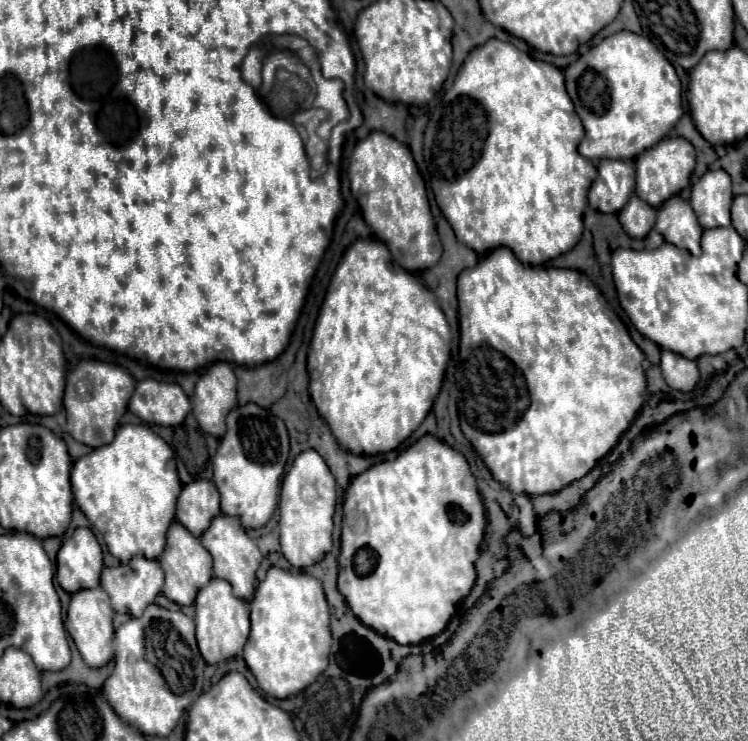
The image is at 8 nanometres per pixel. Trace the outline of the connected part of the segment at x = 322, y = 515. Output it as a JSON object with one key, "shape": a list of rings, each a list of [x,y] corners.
{"shape":[[[314,449],[300,453],[286,473],[280,493],[280,547],[292,567],[314,565],[332,549],[334,505],[336,481],[326,469],[326,461]]]}

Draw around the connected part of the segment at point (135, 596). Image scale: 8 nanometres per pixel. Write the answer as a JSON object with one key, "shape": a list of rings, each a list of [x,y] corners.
{"shape":[[[134,557],[124,565],[118,567],[104,567],[102,569],[102,589],[110,597],[110,605],[116,613],[128,613],[132,617],[140,617],[146,605],[150,605],[156,595],[162,591],[164,585],[164,571],[158,561],[148,561],[146,557]]]}

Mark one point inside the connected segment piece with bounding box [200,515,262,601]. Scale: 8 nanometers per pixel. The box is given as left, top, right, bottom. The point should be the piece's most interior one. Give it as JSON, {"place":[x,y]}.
{"place":[236,557]}

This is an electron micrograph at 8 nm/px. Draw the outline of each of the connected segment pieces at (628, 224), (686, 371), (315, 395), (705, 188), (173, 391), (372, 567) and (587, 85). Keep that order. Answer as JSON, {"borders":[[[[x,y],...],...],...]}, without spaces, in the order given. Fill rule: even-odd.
{"borders":[[[[632,195],[630,201],[626,203],[626,207],[618,213],[618,219],[624,227],[624,231],[630,237],[636,239],[644,239],[648,235],[648,231],[654,227],[656,223],[656,209],[650,207],[646,201],[642,201],[640,197]]],[[[662,351],[662,375],[672,389],[692,391],[698,383],[698,365],[692,359],[680,357],[672,351]]],[[[358,239],[350,245],[332,275],[308,351],[310,395],[338,443],[354,455],[376,455],[408,439],[432,409],[442,387],[451,339],[434,293],[416,275],[404,271],[382,241]]],[[[706,171],[692,185],[692,209],[704,229],[708,227],[730,227],[730,205],[732,205],[732,183],[726,171]]],[[[144,379],[136,383],[136,391],[128,403],[128,409],[146,423],[174,427],[184,421],[190,405],[180,385]]],[[[424,435],[420,441],[408,447],[394,459],[394,461],[382,461],[368,471],[356,475],[346,491],[344,497],[344,519],[342,519],[342,551],[338,557],[338,591],[344,595],[348,607],[352,613],[370,629],[374,629],[380,635],[392,637],[400,645],[416,645],[428,637],[434,637],[444,631],[451,617],[459,608],[460,601],[468,597],[477,573],[475,562],[480,555],[480,543],[486,529],[486,515],[484,515],[484,503],[476,489],[476,479],[470,471],[468,461],[462,453],[452,449],[450,445],[442,443],[440,439],[432,435]]],[[[618,31],[606,37],[602,43],[584,53],[576,63],[568,65],[564,69],[564,75],[568,95],[586,129],[578,153],[590,161],[634,159],[644,149],[650,149],[652,145],[662,141],[682,115],[682,87],[674,67],[648,37],[636,35],[632,31]]]]}

